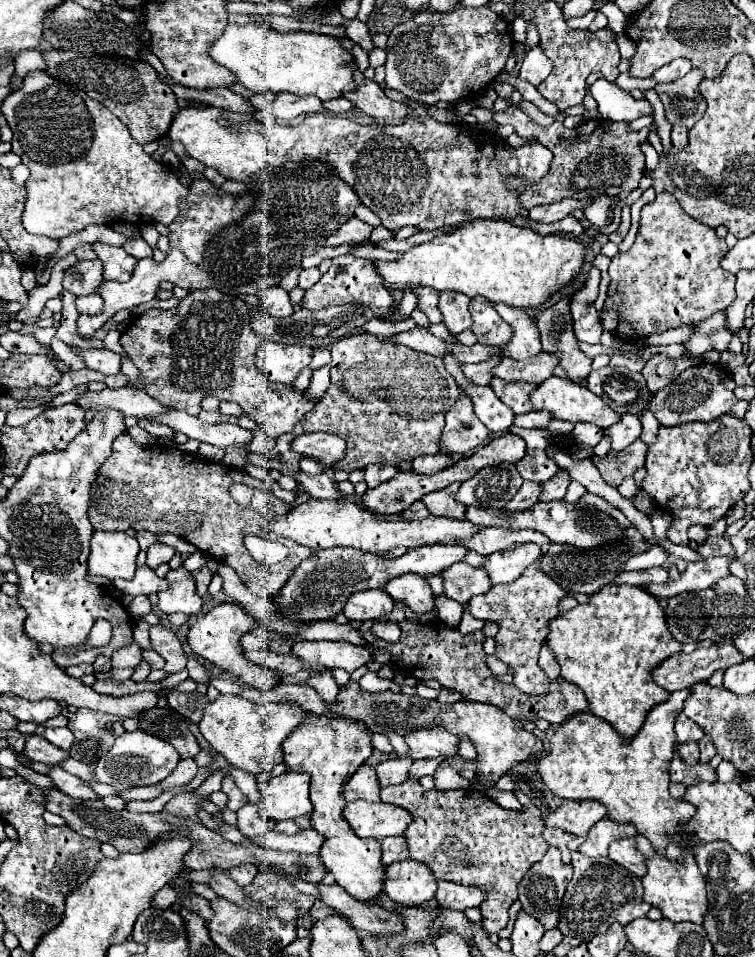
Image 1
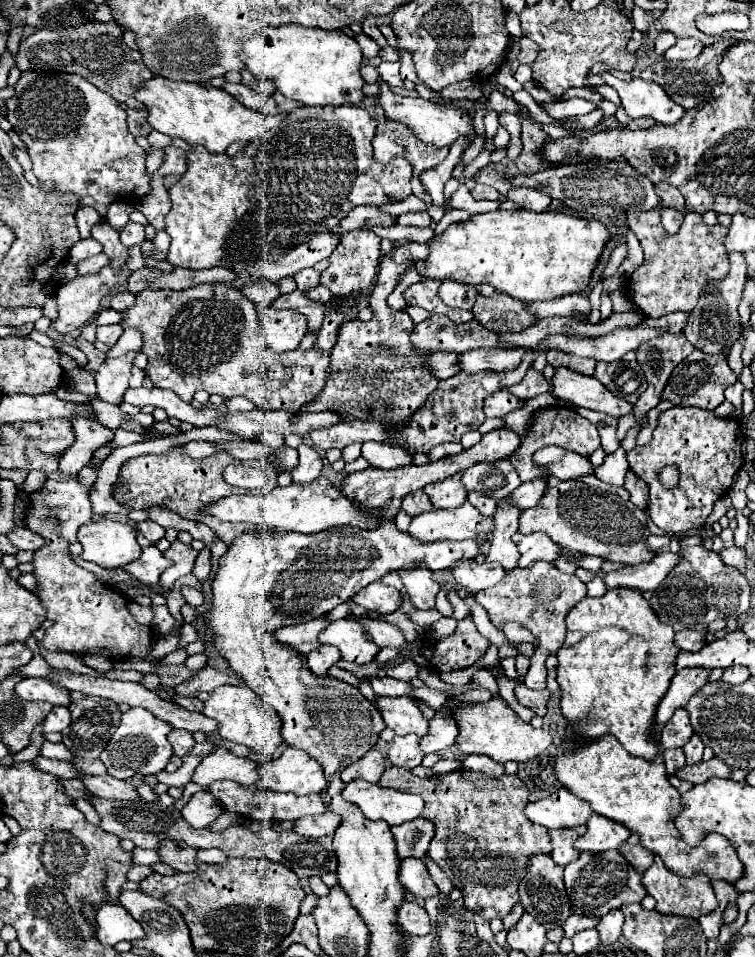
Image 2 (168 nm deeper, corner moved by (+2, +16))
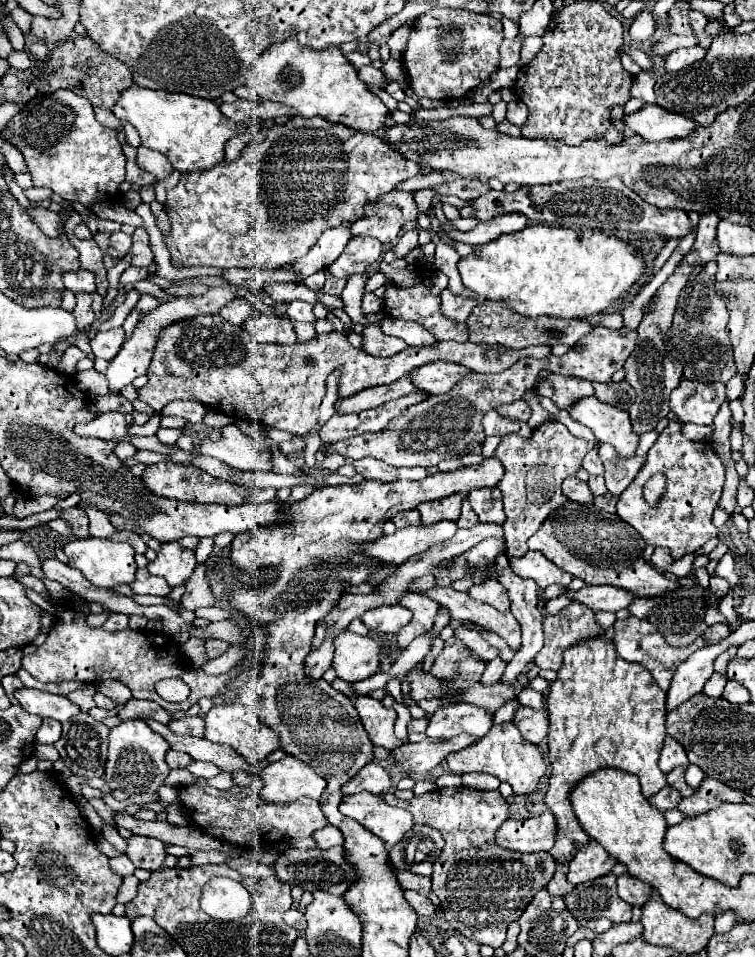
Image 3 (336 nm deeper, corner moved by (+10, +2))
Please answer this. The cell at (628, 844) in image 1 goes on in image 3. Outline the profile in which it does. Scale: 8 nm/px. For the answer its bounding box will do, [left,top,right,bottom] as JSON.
[617,874,651,906]

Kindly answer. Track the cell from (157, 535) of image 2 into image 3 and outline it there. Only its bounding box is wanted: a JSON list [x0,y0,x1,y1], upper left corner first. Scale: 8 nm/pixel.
[111,530,147,554]

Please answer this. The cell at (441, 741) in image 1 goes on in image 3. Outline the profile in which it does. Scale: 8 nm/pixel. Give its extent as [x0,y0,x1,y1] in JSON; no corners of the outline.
[353,696,401,750]

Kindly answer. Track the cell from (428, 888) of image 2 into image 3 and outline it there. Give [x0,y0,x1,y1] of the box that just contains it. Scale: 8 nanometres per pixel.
[405,890,435,916]

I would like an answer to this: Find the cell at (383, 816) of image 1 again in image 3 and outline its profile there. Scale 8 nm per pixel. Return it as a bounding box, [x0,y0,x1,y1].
[339,792,413,846]

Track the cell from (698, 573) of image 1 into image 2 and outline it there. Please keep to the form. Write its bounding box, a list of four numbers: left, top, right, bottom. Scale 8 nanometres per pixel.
[603,550,681,592]

